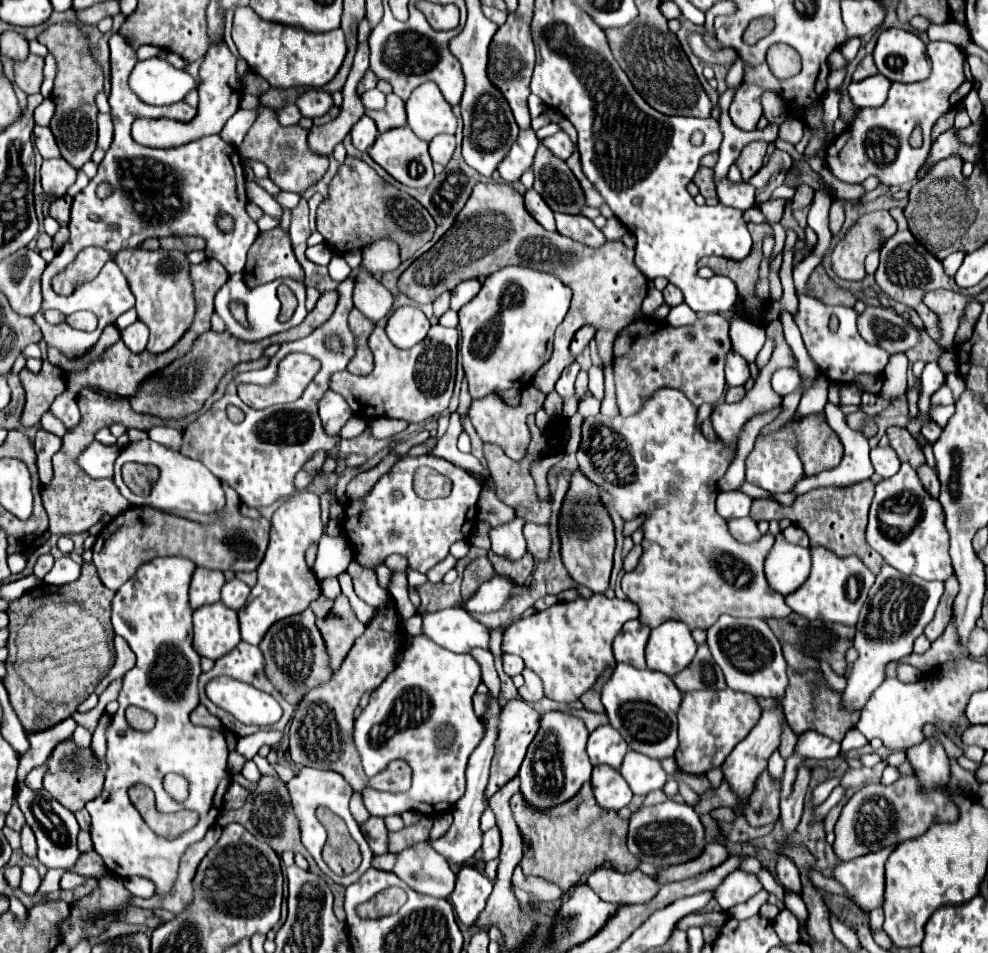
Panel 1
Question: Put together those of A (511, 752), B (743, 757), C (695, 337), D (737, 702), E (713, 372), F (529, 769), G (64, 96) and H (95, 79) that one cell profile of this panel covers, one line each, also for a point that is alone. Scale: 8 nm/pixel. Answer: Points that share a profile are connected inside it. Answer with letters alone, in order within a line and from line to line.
A
B
C E
D
F
G H

